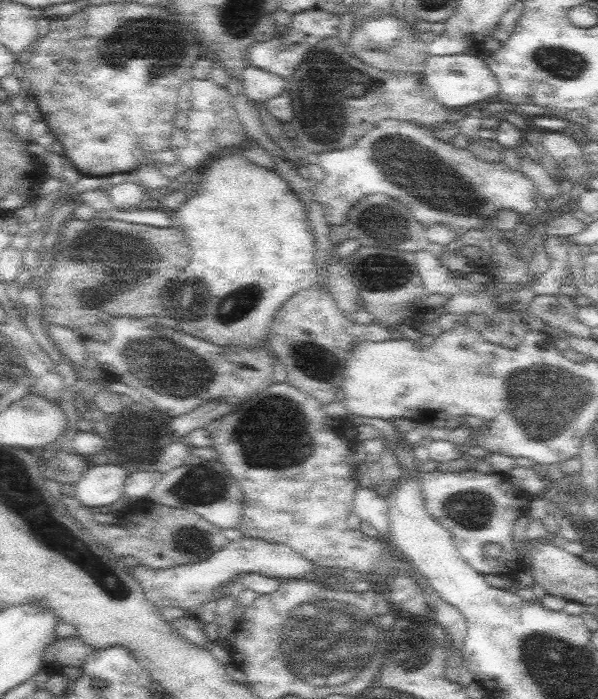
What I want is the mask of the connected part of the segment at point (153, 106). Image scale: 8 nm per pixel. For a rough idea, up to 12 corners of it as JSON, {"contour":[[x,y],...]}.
{"contour":[[164,3],[88,5],[22,58],[81,176],[171,148],[204,53]]}

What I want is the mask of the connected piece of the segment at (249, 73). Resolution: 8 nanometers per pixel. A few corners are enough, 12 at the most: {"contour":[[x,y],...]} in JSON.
{"contour":[[254,65],[242,73],[250,99],[266,102],[289,80]]}

